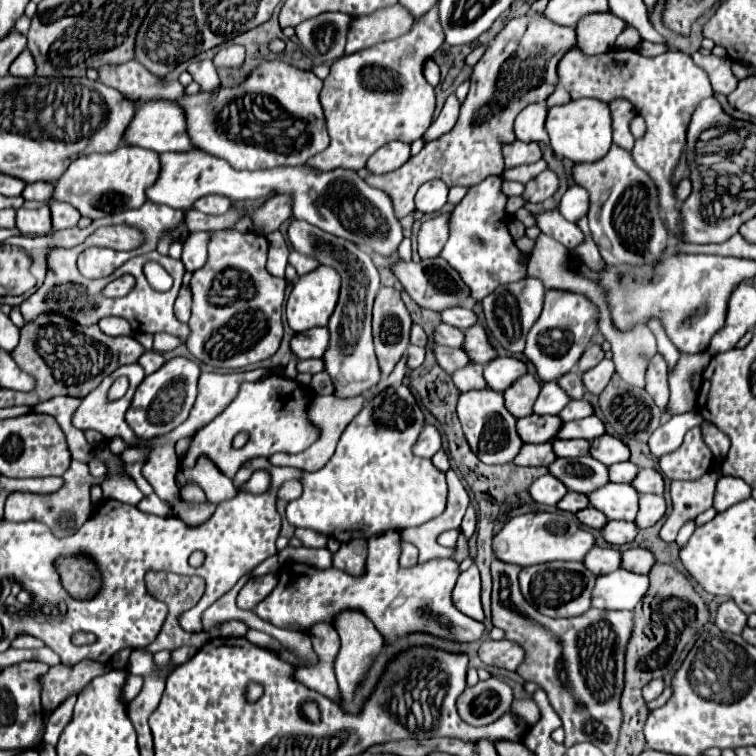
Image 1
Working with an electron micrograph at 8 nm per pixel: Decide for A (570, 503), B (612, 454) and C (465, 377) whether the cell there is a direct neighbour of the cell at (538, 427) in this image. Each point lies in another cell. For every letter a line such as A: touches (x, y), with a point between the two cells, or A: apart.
A: apart
B: apart
C: apart

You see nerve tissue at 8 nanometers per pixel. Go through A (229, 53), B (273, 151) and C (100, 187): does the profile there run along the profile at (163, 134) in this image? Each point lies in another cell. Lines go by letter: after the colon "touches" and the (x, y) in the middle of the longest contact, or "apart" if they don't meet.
A: apart
B: touches (183, 115)
C: touches (140, 147)

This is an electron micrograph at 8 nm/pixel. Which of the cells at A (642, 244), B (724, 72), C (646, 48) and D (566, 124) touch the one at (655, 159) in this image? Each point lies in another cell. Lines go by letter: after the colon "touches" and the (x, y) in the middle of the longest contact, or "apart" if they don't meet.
A: touches (649, 177)
B: touches (704, 70)
C: touches (649, 56)
D: touches (591, 97)

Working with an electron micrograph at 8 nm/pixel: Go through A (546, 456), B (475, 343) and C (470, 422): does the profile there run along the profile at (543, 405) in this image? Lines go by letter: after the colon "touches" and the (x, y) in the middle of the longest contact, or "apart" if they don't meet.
A: apart
B: apart
C: apart

